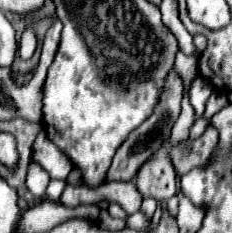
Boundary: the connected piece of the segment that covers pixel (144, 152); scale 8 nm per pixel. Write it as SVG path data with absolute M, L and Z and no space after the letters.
M171 69L169 75L165 77L165 85L163 85L161 97L159 97L159 101L157 101L151 117L147 117L141 127L133 129L129 133L129 137L125 139L125 143L117 149L117 153L113 157L113 163L109 167L109 173L107 173L107 181L131 181L137 175L137 171L141 169L141 165L169 139L173 123L177 121L177 113L181 111L183 93L185 93L185 83L179 77L179 73L175 69Z

